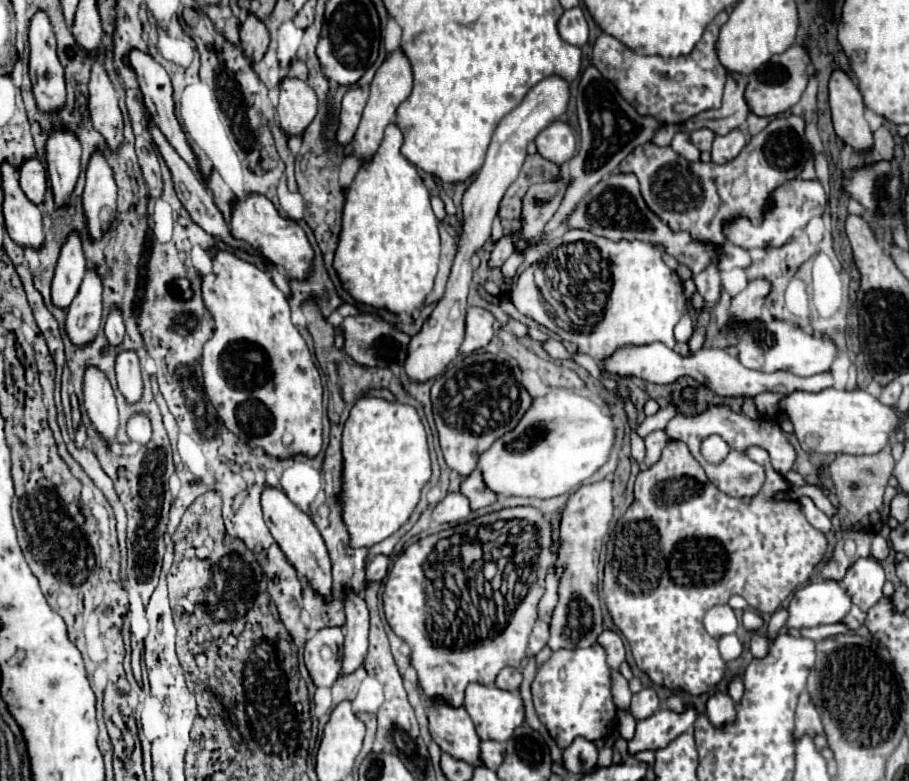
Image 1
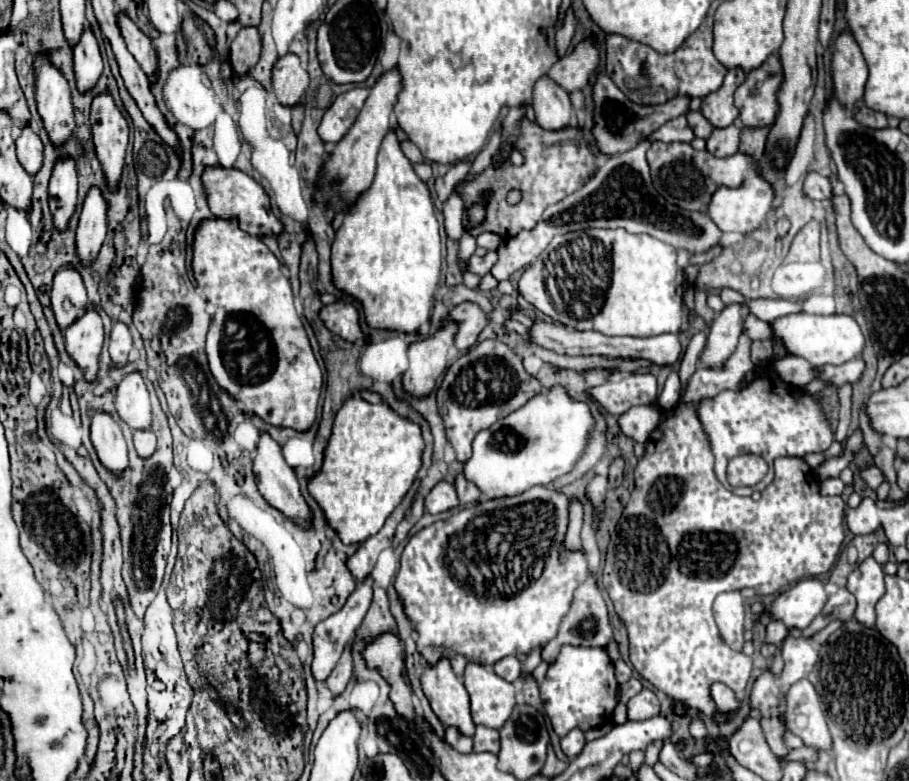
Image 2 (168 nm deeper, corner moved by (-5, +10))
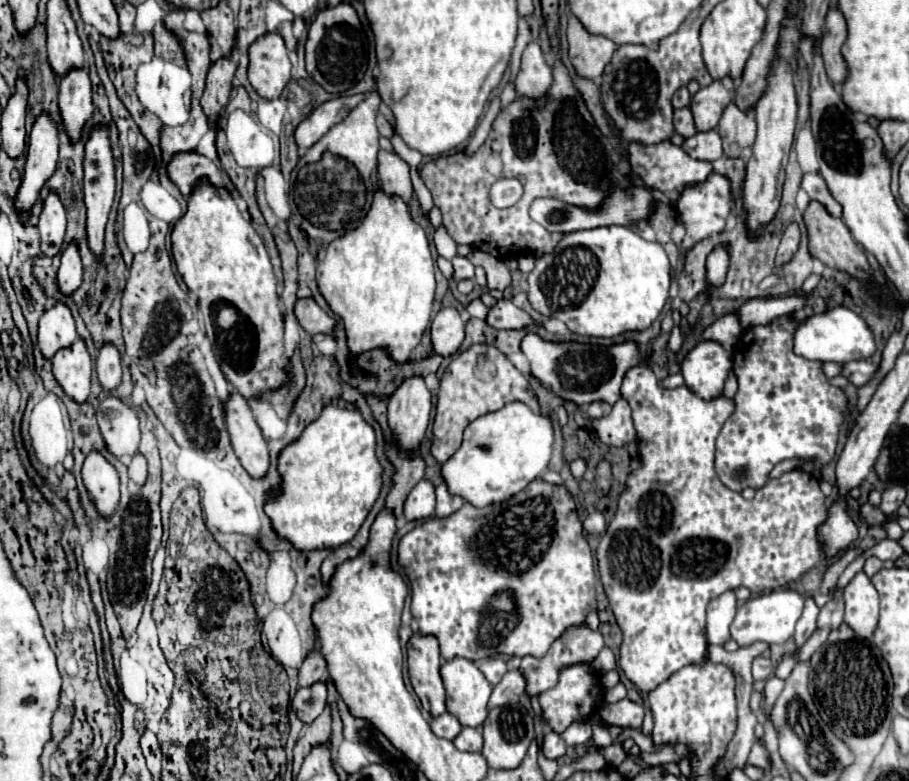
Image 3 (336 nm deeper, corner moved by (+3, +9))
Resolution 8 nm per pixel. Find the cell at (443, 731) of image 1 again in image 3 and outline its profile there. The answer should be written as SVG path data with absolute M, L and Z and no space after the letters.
M412 635L412 639L408 641L408 675L414 693L432 717L446 713L446 691L440 667L442 657L438 641L432 635Z

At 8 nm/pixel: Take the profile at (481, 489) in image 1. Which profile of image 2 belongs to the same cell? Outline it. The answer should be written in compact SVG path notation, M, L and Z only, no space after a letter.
M462 474L456 476L454 488L456 488L456 496L458 496L458 506L466 506L466 504L480 500L480 490L476 490L476 486L472 486L472 482L468 482Z

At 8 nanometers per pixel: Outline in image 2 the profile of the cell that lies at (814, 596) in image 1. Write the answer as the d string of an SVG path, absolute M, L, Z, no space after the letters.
M808 578L778 594L772 600L768 612L772 620L780 620L788 630L804 630L822 612L826 600L828 596L824 584L820 580Z

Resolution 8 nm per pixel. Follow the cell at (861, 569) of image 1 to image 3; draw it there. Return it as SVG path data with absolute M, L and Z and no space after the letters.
M860 571L852 577L852 581L844 587L844 603L846 613L844 621L864 639L870 639L878 625L880 597L870 577Z

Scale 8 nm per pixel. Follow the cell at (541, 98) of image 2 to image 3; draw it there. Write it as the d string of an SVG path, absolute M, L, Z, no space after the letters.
M530 43L522 55L522 67L516 77L516 93L528 99L540 99L548 95L552 87L552 71L544 61L538 43Z

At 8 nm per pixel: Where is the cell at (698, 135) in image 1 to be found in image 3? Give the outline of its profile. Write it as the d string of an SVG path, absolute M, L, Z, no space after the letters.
M688 107L674 111L674 127L676 127L676 133L680 133L686 139L692 137L692 135L696 135L694 119L692 119L692 113L690 113Z

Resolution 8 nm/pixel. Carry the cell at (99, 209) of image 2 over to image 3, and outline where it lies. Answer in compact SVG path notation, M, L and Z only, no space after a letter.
M70 243L62 251L62 263L58 269L58 285L64 295L74 293L82 283L82 263L80 263L80 253L76 243Z

